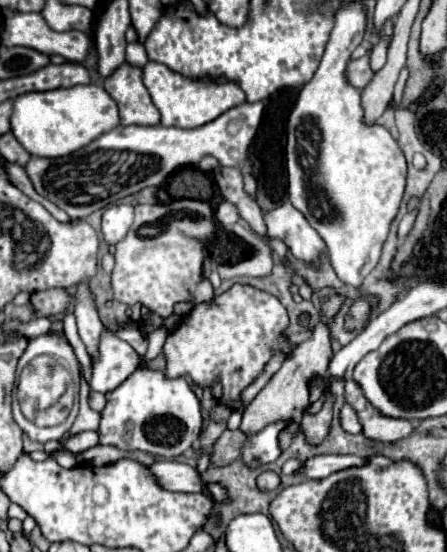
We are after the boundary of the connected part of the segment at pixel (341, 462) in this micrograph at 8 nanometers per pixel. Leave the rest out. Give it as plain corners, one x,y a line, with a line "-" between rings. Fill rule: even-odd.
322,454
322,456
314,456
306,460
300,470
306,474
306,478
320,480
320,478
330,476
332,472
340,472
352,466
362,466
366,462
368,462
366,458
354,456
354,454
346,454
346,456
344,454

